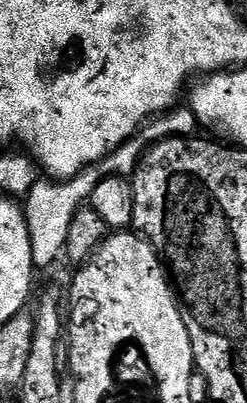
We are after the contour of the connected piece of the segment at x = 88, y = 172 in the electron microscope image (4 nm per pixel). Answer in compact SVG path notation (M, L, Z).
M181 105L176 109L166 111L164 115L158 115L150 119L123 146L116 147L107 157L103 157L98 163L87 165L69 179L38 181L23 199L25 220L31 237L31 257L33 258L34 268L44 269L56 259L64 256L71 217L75 217L75 213L80 207L88 204L91 193L95 193L95 185L99 185L99 181L103 181L108 175L132 176L138 165L141 164L141 158L145 156L145 152L150 147L153 147L156 143L161 143L165 139L193 137L198 134L198 131L199 124L195 113L190 111L188 106Z

